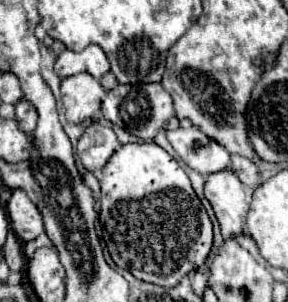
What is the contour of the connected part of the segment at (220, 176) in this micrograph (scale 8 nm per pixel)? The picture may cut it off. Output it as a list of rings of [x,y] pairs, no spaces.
[[[230,170],[206,176],[204,196],[212,204],[212,210],[220,222],[222,236],[236,236],[244,232],[244,214],[248,210],[244,184]]]

